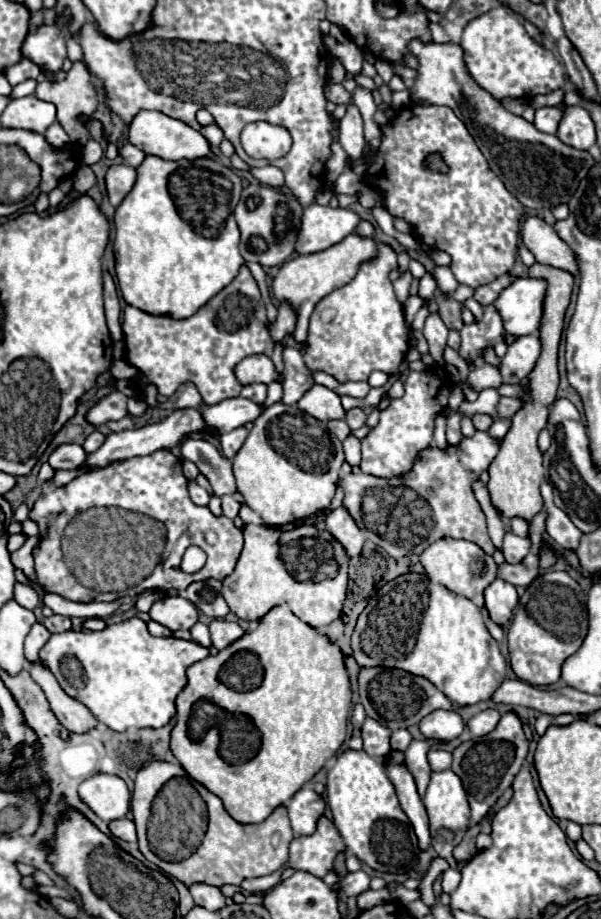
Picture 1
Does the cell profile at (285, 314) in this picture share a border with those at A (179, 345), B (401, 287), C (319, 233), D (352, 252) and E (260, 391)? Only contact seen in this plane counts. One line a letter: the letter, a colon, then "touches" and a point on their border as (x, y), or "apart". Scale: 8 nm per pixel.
A: touches (270, 333)
B: apart
C: apart
D: touches (296, 312)
E: apart

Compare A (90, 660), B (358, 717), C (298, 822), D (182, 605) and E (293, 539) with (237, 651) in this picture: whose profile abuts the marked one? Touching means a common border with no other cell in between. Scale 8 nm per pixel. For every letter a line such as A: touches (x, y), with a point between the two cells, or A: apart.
A: touches (186, 682)
B: touches (349, 714)
C: touches (296, 791)
D: apart
E: touches (294, 614)

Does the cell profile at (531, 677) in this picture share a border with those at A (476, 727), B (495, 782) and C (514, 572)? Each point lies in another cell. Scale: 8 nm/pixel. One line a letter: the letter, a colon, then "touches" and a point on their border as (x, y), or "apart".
A: apart
B: apart
C: touches (534, 579)

